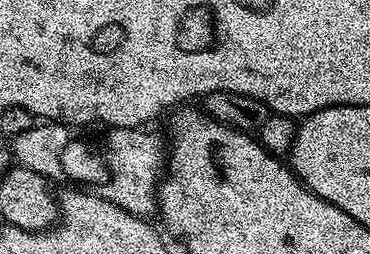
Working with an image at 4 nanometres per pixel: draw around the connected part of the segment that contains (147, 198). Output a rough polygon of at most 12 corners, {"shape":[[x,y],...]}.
{"shape":[[110,128],[103,198],[155,213],[168,146],[150,128]]}

